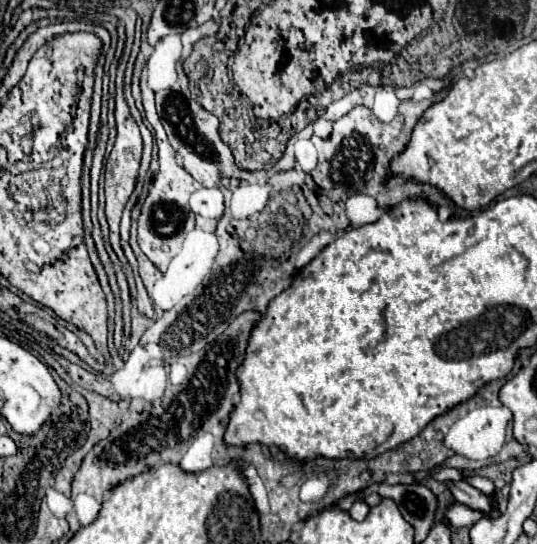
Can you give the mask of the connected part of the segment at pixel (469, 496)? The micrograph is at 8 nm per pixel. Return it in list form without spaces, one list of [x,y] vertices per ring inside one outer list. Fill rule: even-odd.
[[[449,481],[449,491],[453,495],[455,501],[471,507],[471,509],[481,509],[481,511],[491,511],[493,509],[493,501],[489,497],[485,497],[479,489],[467,485],[465,481]]]

